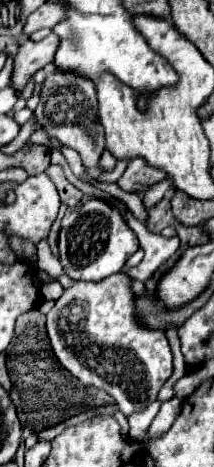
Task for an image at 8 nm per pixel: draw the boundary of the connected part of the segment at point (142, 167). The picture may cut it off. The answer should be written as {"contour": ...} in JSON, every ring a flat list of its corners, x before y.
{"contour":[[131,161,125,169,125,173,121,175,121,179,117,181,117,185,127,191,127,193,141,193,145,191,147,187,159,183,165,179,165,173,159,171,159,169,153,169,153,167,147,167,145,161]]}

